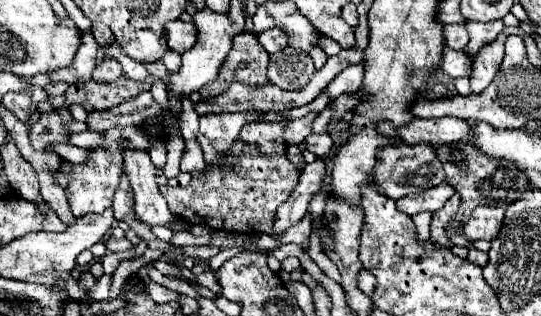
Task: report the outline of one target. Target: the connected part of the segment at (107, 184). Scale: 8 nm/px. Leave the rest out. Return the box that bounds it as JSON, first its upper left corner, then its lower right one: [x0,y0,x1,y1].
[67,125,151,217]

